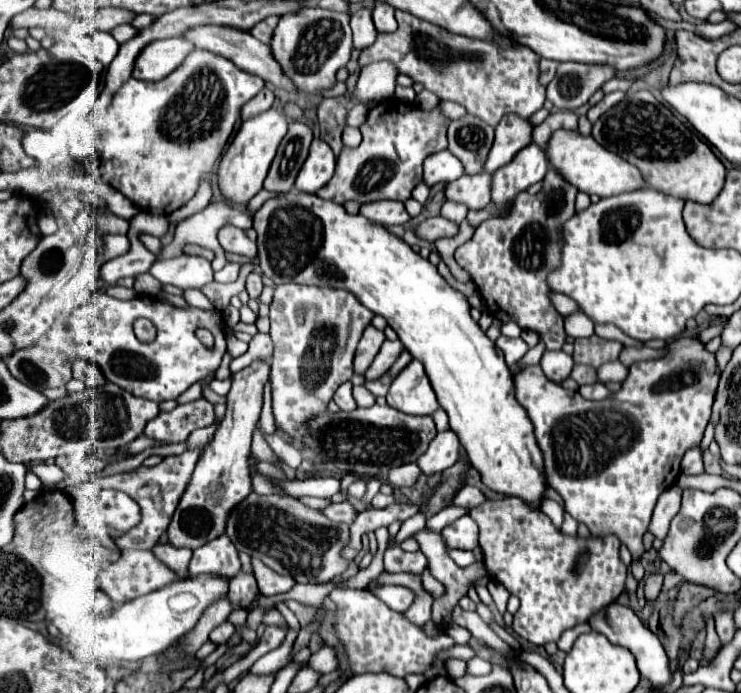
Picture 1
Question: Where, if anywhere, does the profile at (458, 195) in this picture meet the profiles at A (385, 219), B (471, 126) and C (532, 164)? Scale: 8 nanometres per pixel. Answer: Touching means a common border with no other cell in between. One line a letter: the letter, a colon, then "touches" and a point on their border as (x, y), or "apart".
A: apart
B: touches (473, 174)
C: touches (490, 187)

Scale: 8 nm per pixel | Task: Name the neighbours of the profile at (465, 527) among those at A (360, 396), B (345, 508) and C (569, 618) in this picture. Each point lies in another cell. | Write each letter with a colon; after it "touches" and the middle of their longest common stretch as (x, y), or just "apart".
A: apart
B: apart
C: touches (476, 525)

